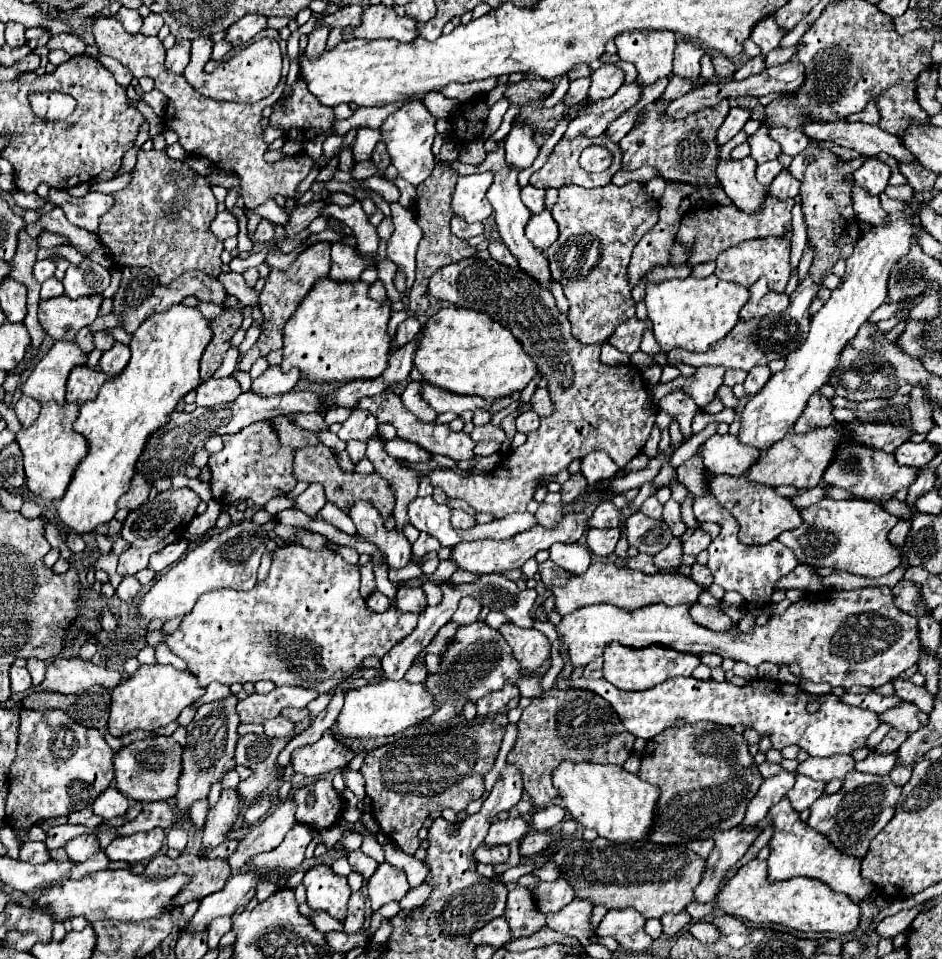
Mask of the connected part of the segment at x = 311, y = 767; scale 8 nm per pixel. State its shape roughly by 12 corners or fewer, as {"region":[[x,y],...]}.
{"region":[[330,732],[294,750],[294,772],[314,778],[346,766],[352,750]]}

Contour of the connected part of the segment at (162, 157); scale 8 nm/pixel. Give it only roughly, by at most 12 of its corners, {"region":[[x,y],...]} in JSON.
{"region":[[140,150],[98,238],[162,286],[216,278],[208,178]]}

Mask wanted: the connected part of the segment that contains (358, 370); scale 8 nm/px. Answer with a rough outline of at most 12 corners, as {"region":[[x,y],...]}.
{"region":[[322,278],[284,326],[282,370],[378,378],[390,302]]}

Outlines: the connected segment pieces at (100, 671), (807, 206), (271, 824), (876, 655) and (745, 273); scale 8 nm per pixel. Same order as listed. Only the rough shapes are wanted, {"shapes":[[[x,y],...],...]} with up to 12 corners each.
{"shapes":[[[54,658],[38,686],[76,694],[114,688],[120,672],[82,658]],[[810,146],[788,170],[802,212],[822,286],[860,240],[854,180],[868,158],[840,160]],[[290,796],[240,842],[230,868],[276,848],[296,822]],[[890,588],[806,594],[748,634],[690,606],[562,616],[572,668],[606,644],[798,664],[878,688],[918,662],[918,622]],[[784,238],[748,240],[716,258],[716,276],[750,286],[766,276],[784,292],[790,246]]]}

